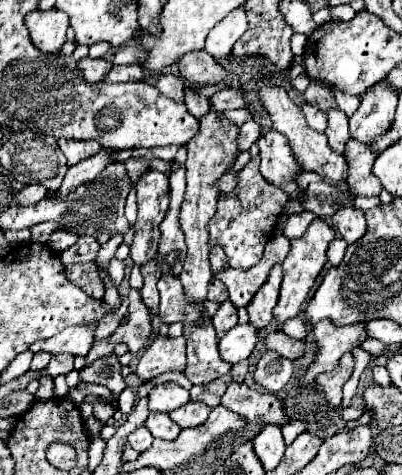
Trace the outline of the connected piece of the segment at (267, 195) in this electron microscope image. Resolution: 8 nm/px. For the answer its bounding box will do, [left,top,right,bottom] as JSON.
[207,158,289,270]

